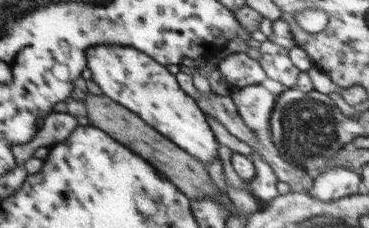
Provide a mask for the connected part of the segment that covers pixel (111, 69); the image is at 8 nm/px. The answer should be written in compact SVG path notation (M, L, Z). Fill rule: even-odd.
M91 46L86 51L86 58L94 82L106 96L137 114L168 141L206 166L219 158L218 143L206 121L205 112L178 84L176 75L170 74L163 64L140 50L125 46Z

